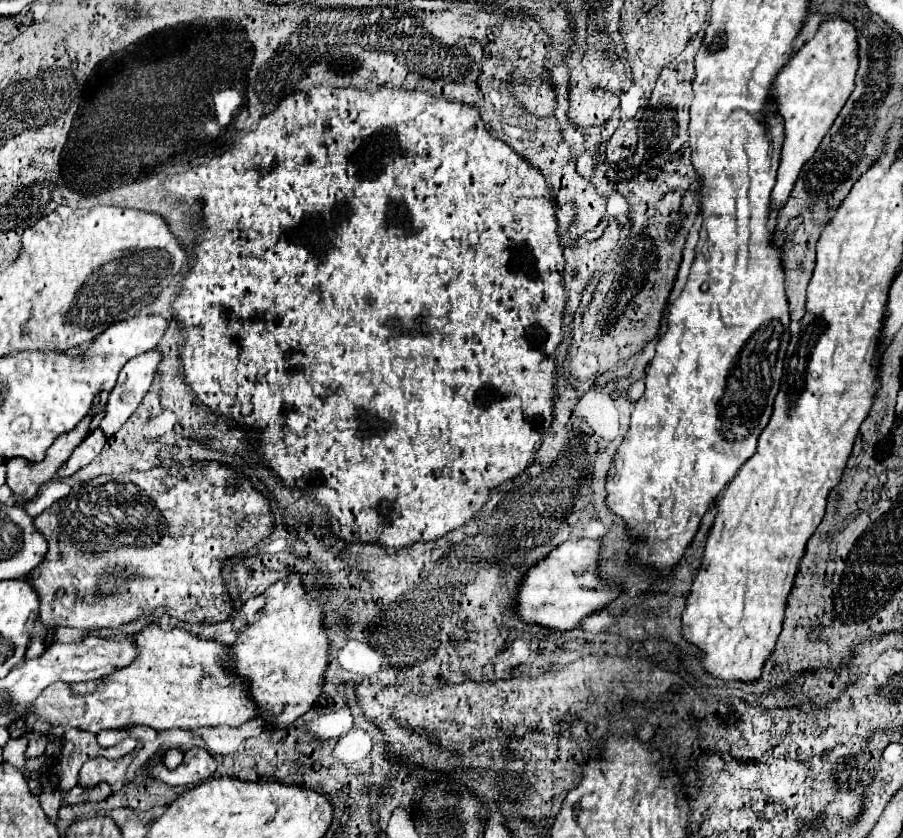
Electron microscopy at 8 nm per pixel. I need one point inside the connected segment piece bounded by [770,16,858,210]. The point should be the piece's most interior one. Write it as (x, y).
(808, 93)

